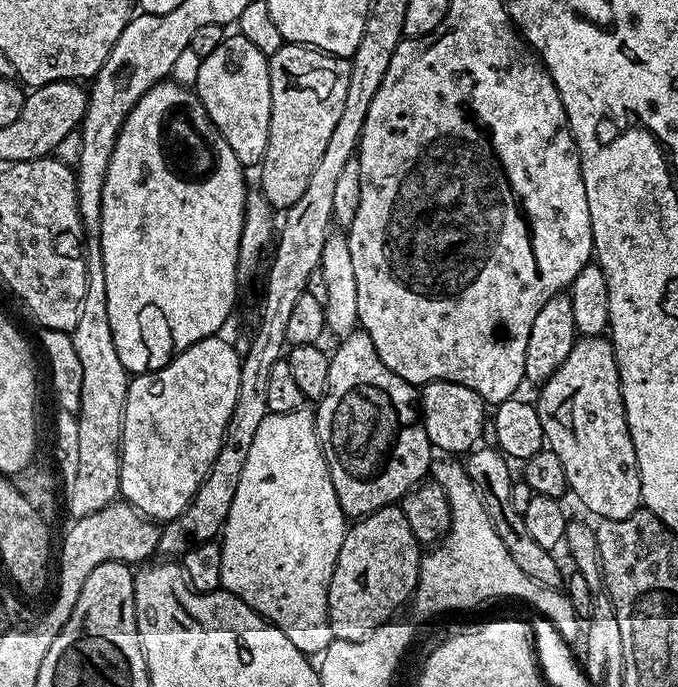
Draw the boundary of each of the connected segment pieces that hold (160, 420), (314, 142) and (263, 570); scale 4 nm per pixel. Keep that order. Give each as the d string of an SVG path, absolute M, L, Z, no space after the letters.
M220 334L207 336L205 340L179 352L164 368L156 372L141 372L129 379L120 446L119 495L150 520L177 520L194 498L198 486L202 486L210 466L214 466L214 458L218 458L222 434L238 398L238 374L242 359L241 353L236 353L222 337Z
M285 42L273 56L268 57L270 74L270 134L266 154L258 165L260 184L258 191L268 199L273 210L287 210L306 194L306 185L310 183L310 174L322 158L326 146L330 143L330 134L346 106L346 89L350 86L351 63L345 57L332 56L329 52L320 52L307 44L289 44Z
M305 406L293 412L269 412L254 434L246 466L242 466L238 494L234 494L234 502L230 502L230 514L219 541L222 550L221 589L233 592L269 624L280 628L305 656L319 657L334 639L328 621L328 591L345 531L346 517L338 502L338 494L334 494L334 482L316 433L315 411Z

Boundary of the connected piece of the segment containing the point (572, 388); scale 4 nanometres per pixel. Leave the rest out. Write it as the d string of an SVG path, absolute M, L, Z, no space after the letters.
M586 336L577 339L576 345L566 354L566 362L554 370L554 374L544 384L539 385L540 397L534 400L538 418L542 418L542 430L547 447L562 461L566 469L569 493L577 496L600 520L630 518L641 507L640 471L636 461L636 451L632 435L628 429L628 419L624 409L624 399L620 389L620 371L616 365L616 352L611 339L604 336Z

